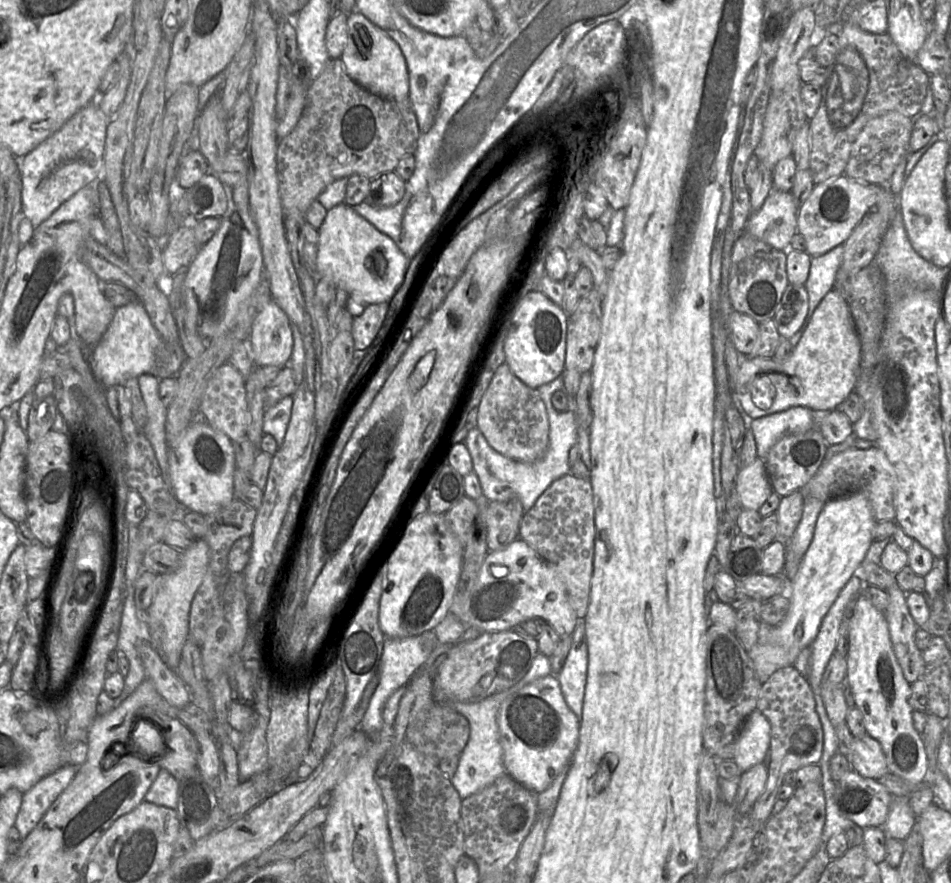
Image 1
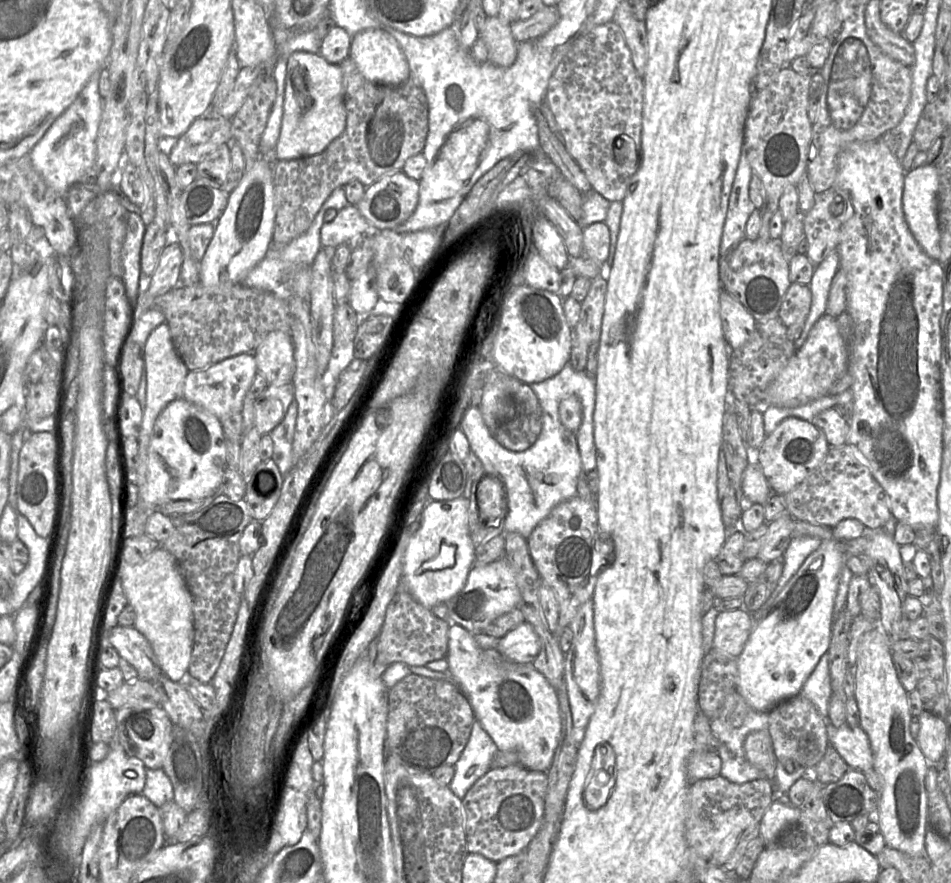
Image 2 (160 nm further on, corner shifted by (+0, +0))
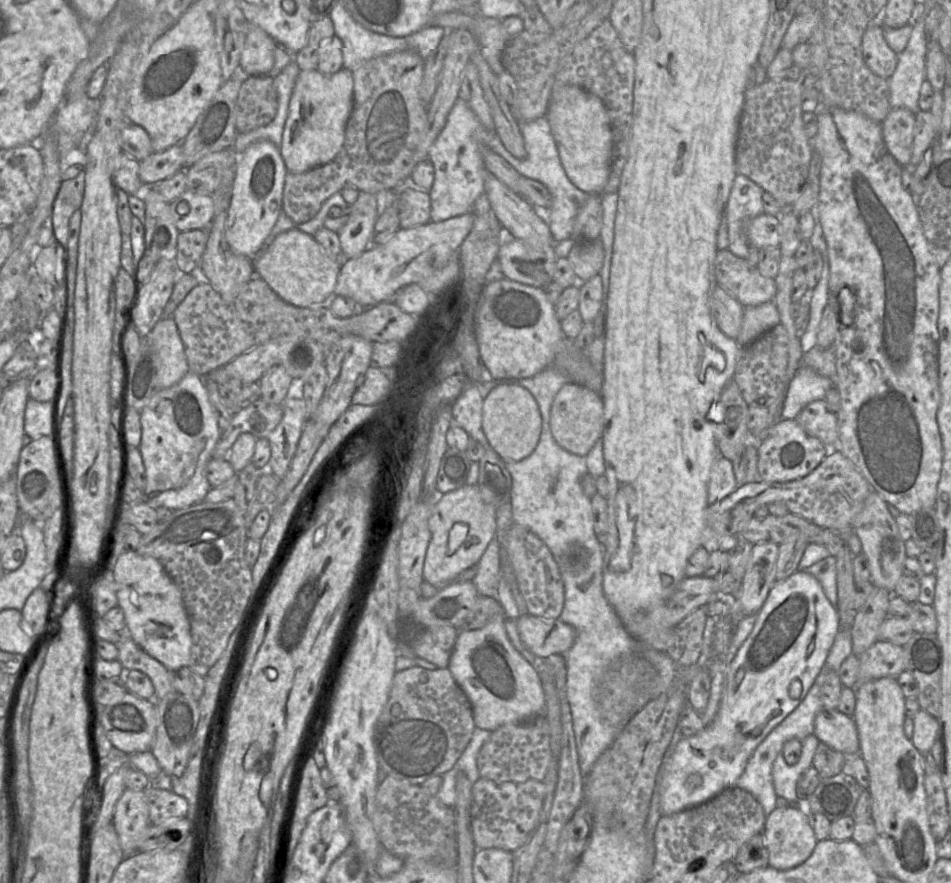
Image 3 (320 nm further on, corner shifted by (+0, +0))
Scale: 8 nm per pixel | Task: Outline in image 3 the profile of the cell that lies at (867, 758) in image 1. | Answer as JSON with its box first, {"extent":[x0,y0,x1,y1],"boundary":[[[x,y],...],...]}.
{"extent":[814,708,859,756],"boundary":[[[823,708],[817,713],[814,734],[820,742],[846,756],[859,754],[859,736],[854,718],[838,709]]]}

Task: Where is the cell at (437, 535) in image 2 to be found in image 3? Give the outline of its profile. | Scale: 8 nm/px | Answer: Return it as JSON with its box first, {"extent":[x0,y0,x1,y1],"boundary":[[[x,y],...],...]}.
{"extent":[423,485,497,590],"boundary":[[[465,485],[446,494],[438,494],[428,526],[431,539],[427,548],[423,578],[439,590],[464,570],[479,563],[490,541],[496,537],[497,508],[482,499],[477,485]]]}

